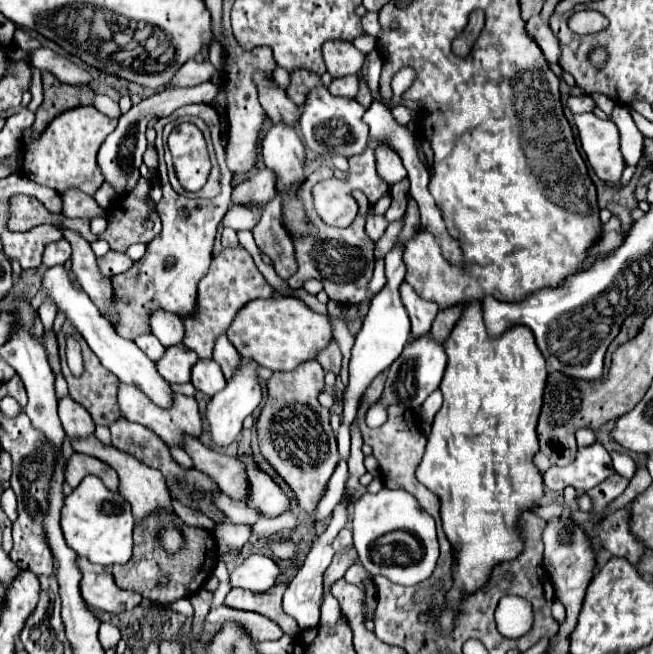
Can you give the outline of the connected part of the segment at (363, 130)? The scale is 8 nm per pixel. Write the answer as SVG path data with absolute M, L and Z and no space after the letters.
M316 87L308 93L306 103L304 103L304 113L300 117L300 131L306 141L306 147L326 155L326 151L332 155L344 155L344 157L354 157L364 153L368 147L368 125L362 121L364 107L346 97L334 97L328 93L326 87Z

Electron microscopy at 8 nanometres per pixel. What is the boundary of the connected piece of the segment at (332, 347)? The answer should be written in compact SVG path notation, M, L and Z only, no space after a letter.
M332 339L330 341L330 345L316 357L316 361L322 365L322 369L324 371L334 371L336 375L340 373L340 363L342 363L342 353L340 353L340 349L338 349L338 345L336 345L336 341Z

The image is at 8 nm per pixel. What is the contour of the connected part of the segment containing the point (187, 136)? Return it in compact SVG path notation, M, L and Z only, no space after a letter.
M180 123L168 137L176 177L186 191L198 191L210 173L208 149L202 133L192 123Z

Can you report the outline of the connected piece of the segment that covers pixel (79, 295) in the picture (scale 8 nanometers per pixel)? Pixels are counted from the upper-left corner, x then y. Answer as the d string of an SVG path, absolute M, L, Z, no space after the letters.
M62 265L58 267L52 267L46 271L44 275L44 283L42 283L42 289L38 291L38 295L31 300L31 306L35 312L35 320L32 327L32 334L35 337L41 338L44 333L43 325L40 320L38 309L44 302L44 295L50 293L50 297L56 301L58 309L66 311L66 317L74 323L74 327L82 333L82 337L86 339L86 343L90 345L90 349L96 353L96 357L100 359L100 363L112 371L122 383L128 383L128 385L134 385L138 387L140 391L144 391L144 395L150 397L152 403L156 403L158 407L162 409L168 409L172 407L172 389L170 389L170 383L166 379L162 379L162 375L156 371L156 365L140 351L140 347L134 343L134 341L128 341L124 337L120 337L112 325L100 315L100 311L96 311L96 305L88 299L88 295L84 295L84 291L78 291L74 289L74 285L70 283L68 275L66 275L66 269Z

